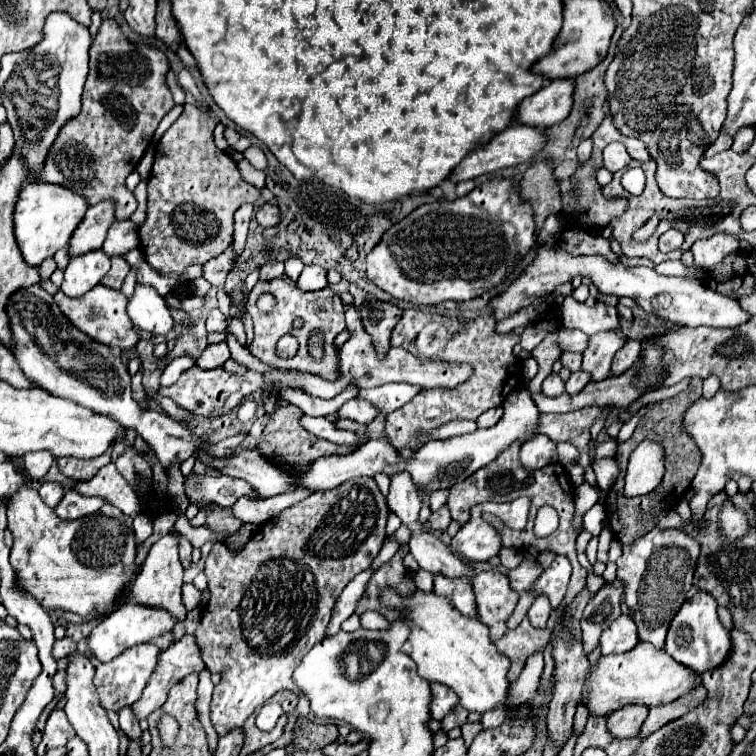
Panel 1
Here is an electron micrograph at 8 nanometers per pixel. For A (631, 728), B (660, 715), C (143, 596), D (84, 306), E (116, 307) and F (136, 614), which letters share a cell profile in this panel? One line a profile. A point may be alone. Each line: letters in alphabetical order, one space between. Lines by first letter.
A
B
C
D E
F

